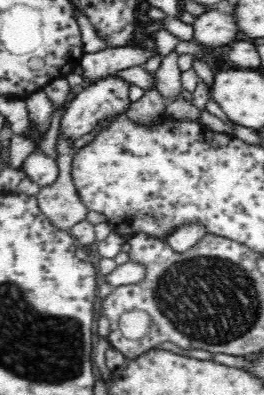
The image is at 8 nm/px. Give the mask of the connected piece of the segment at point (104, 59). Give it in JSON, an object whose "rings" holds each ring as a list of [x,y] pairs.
{"rings":[[[134,43],[111,47],[97,54],[85,53],[80,64],[82,77],[86,80],[85,86],[108,76],[115,76],[119,70],[143,65],[152,55],[155,55],[155,50],[148,52],[148,49],[138,48]]]}

